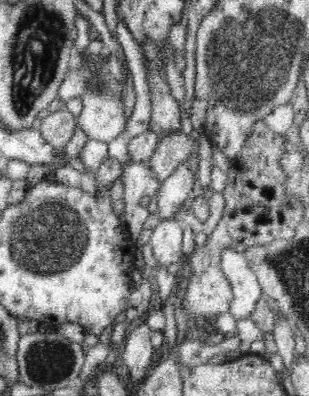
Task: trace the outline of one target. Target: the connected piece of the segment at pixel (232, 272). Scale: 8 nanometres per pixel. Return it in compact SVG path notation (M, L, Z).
M224 249L221 266L224 277L229 280L233 291L229 312L237 320L250 319L256 302L263 297L258 279L245 254L234 249Z

